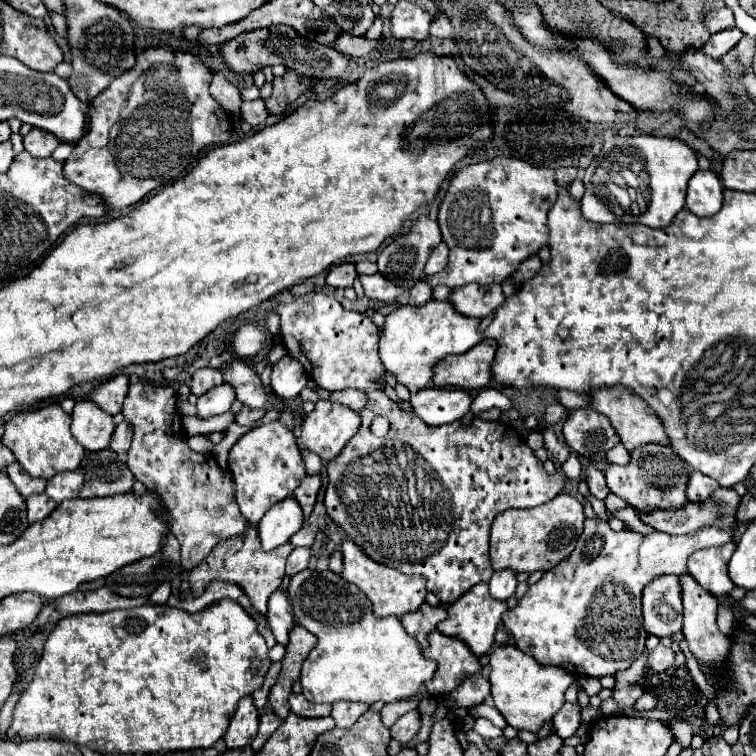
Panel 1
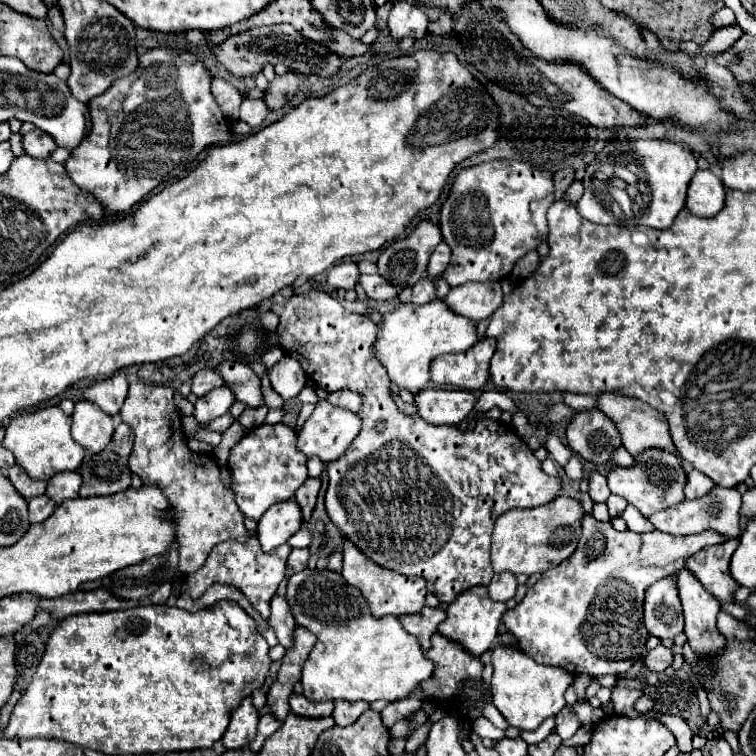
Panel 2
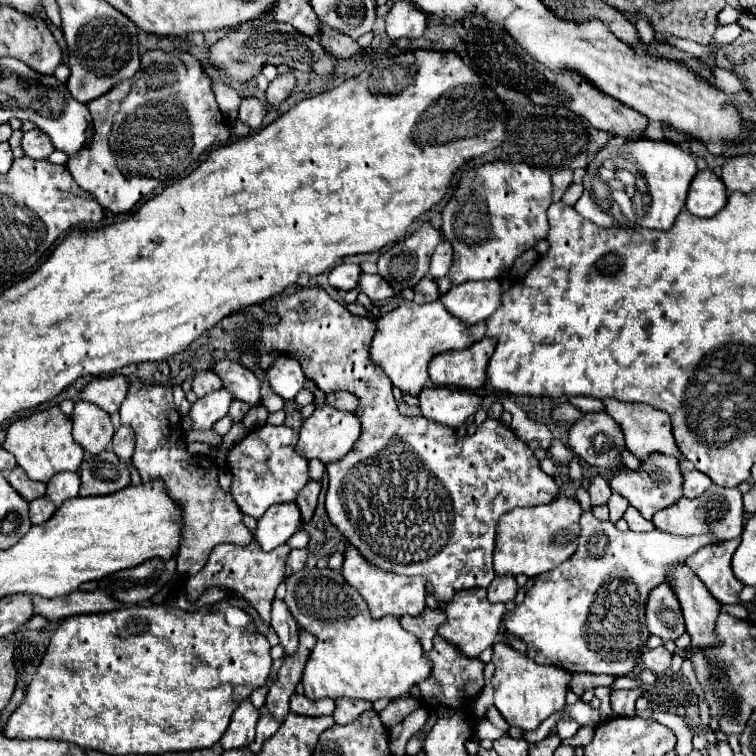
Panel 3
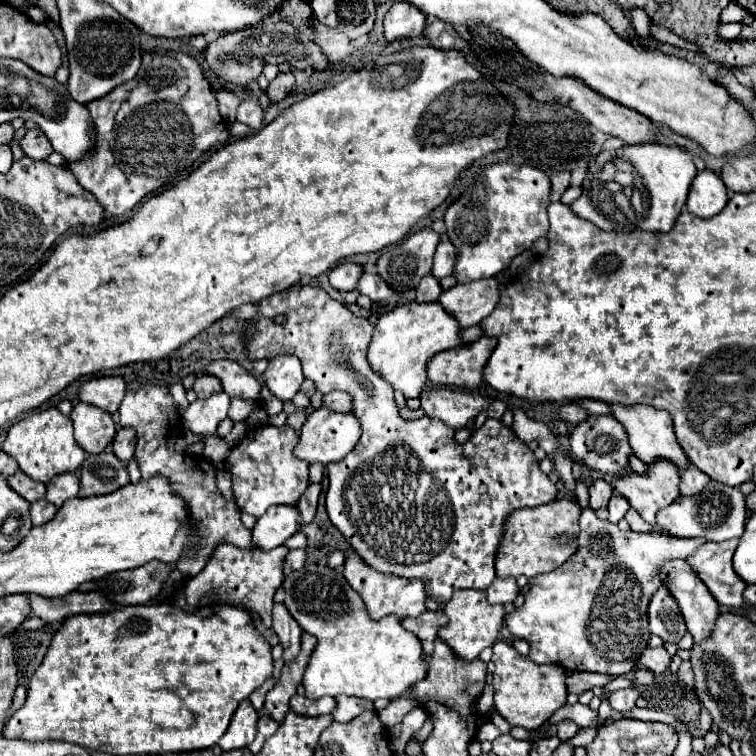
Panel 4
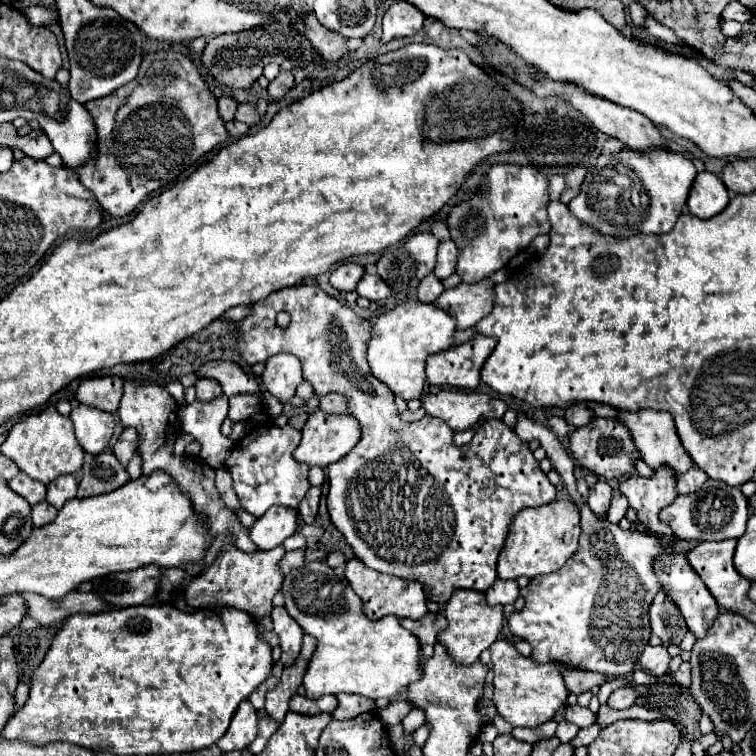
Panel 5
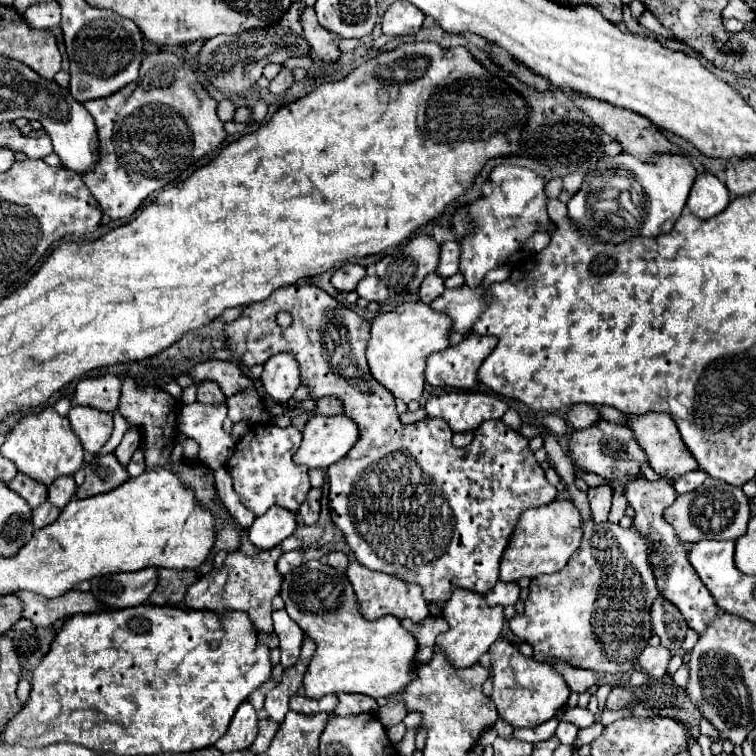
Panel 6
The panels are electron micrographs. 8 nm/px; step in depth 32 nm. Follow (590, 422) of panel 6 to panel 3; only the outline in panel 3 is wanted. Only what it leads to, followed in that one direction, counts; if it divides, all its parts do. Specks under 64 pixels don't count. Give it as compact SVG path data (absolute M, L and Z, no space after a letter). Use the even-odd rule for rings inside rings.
M560 402L556 408L554 408L554 412L552 412L552 420L554 422L568 422L568 424L574 424L574 422L578 422L580 418L584 416L584 412L580 410L580 408L576 408L574 404L570 404L570 402Z

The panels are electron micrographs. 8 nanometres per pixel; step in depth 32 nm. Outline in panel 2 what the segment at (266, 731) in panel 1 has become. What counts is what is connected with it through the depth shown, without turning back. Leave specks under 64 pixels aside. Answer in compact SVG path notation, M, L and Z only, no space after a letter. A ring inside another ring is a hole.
M262 714L260 722L258 722L258 732L256 732L256 738L250 744L250 750L252 752L260 752L264 740L270 738L278 728L280 728L280 722L272 714Z

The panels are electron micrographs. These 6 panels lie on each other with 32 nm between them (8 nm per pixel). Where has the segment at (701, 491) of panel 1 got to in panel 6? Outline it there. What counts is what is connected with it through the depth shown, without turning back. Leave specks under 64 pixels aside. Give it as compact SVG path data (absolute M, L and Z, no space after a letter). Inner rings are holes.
M694 470L694 472L688 472L688 474L680 476L674 482L674 490L676 490L676 494L686 494L686 492L696 490L704 480L706 480L706 472L704 470Z

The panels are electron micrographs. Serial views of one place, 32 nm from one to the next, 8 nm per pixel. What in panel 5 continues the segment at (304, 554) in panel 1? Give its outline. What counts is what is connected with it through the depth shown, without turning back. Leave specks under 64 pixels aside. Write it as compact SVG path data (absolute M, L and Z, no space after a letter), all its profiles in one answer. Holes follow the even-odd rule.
M292 550L286 552L284 558L280 560L280 570L282 574L288 574L292 568L300 568L304 564L304 550Z

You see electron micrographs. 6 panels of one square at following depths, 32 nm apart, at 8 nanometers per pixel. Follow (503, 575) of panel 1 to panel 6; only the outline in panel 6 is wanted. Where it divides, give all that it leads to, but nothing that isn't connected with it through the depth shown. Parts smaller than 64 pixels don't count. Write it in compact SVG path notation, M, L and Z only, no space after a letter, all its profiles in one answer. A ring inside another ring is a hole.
M498 582L492 592L486 594L488 606L506 606L506 604L516 604L520 596L520 586L518 584L504 584Z

